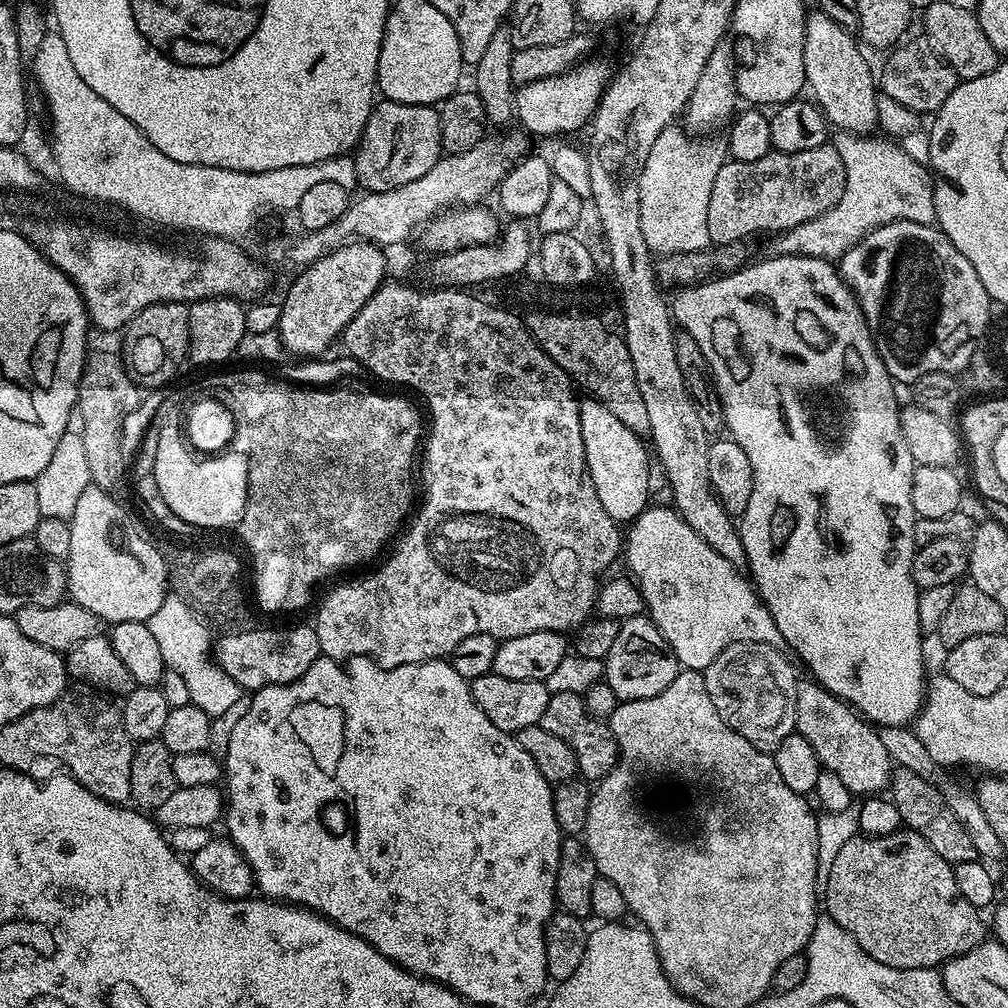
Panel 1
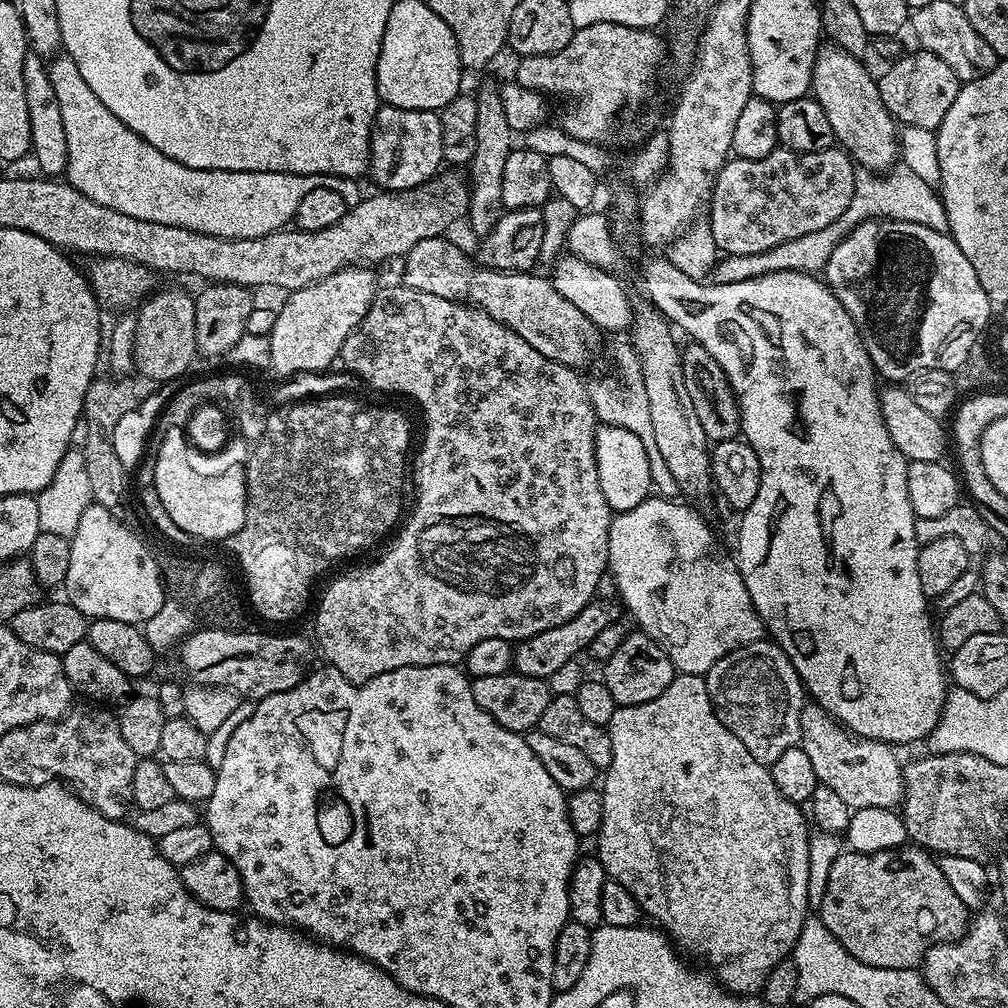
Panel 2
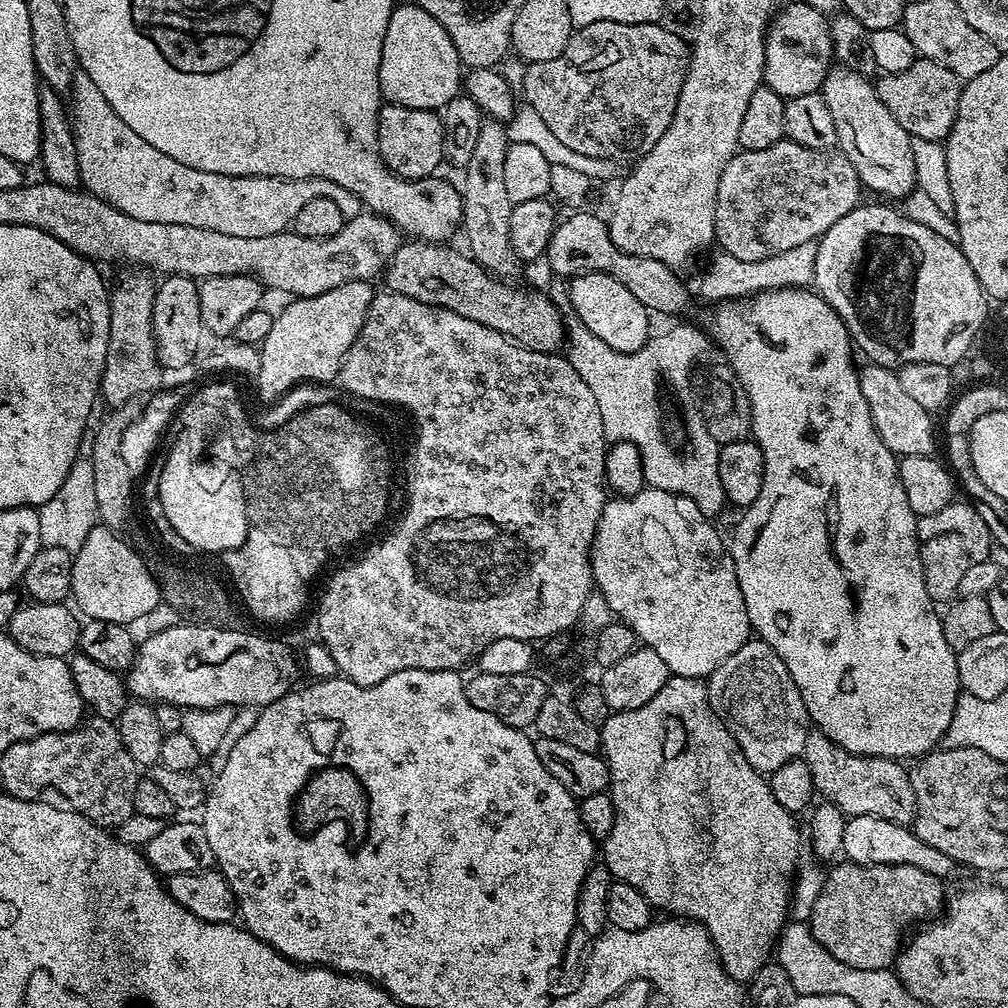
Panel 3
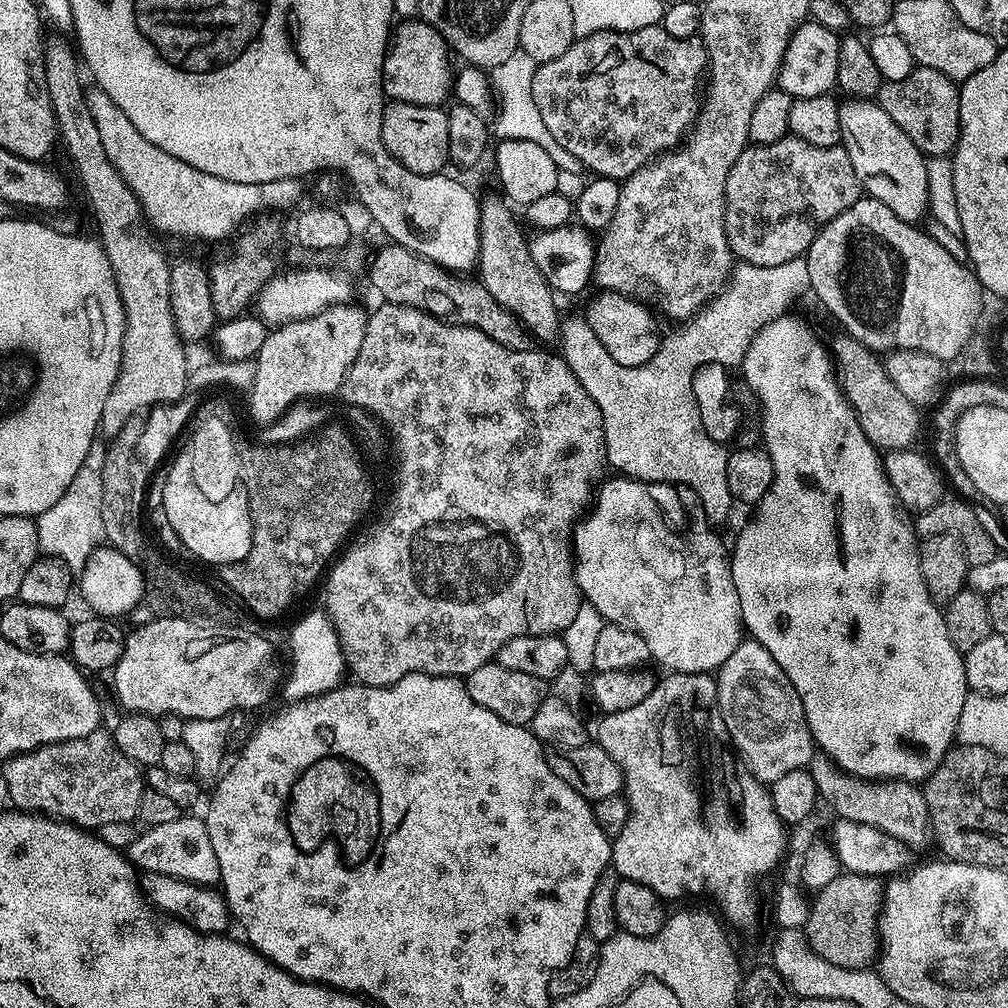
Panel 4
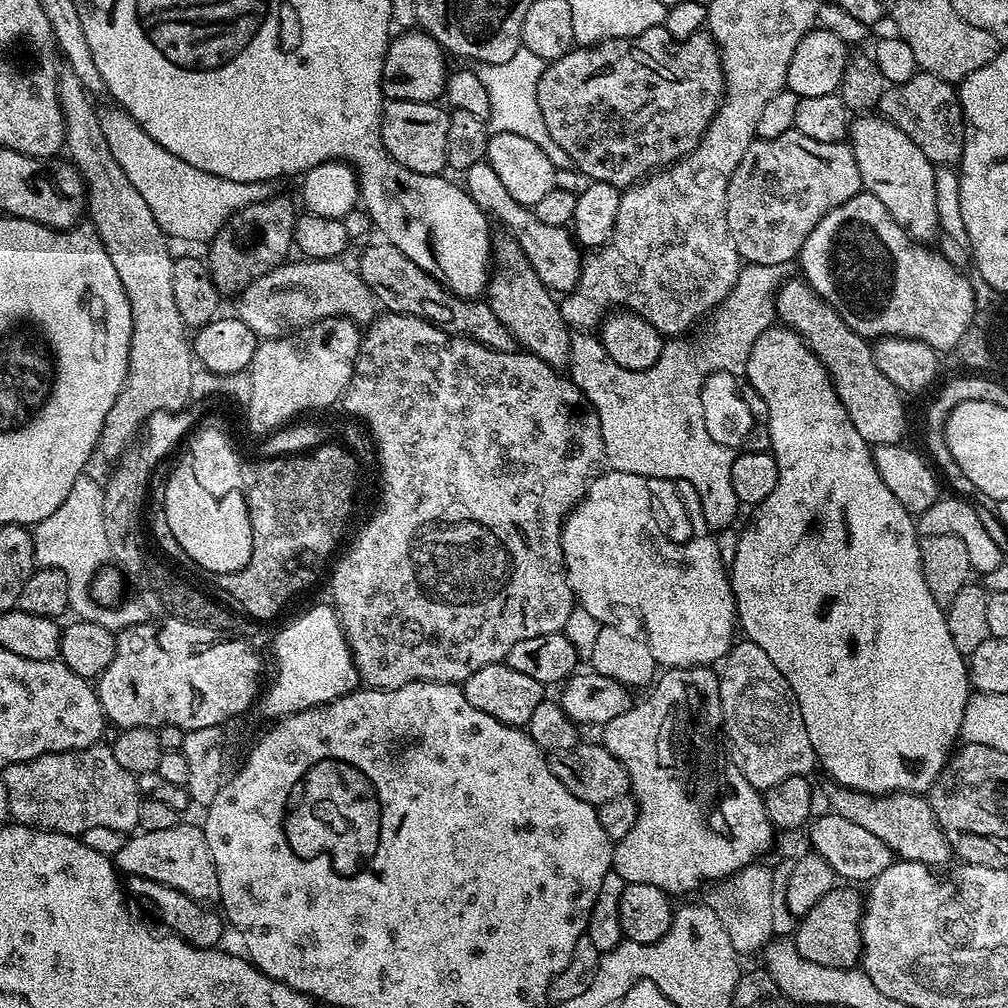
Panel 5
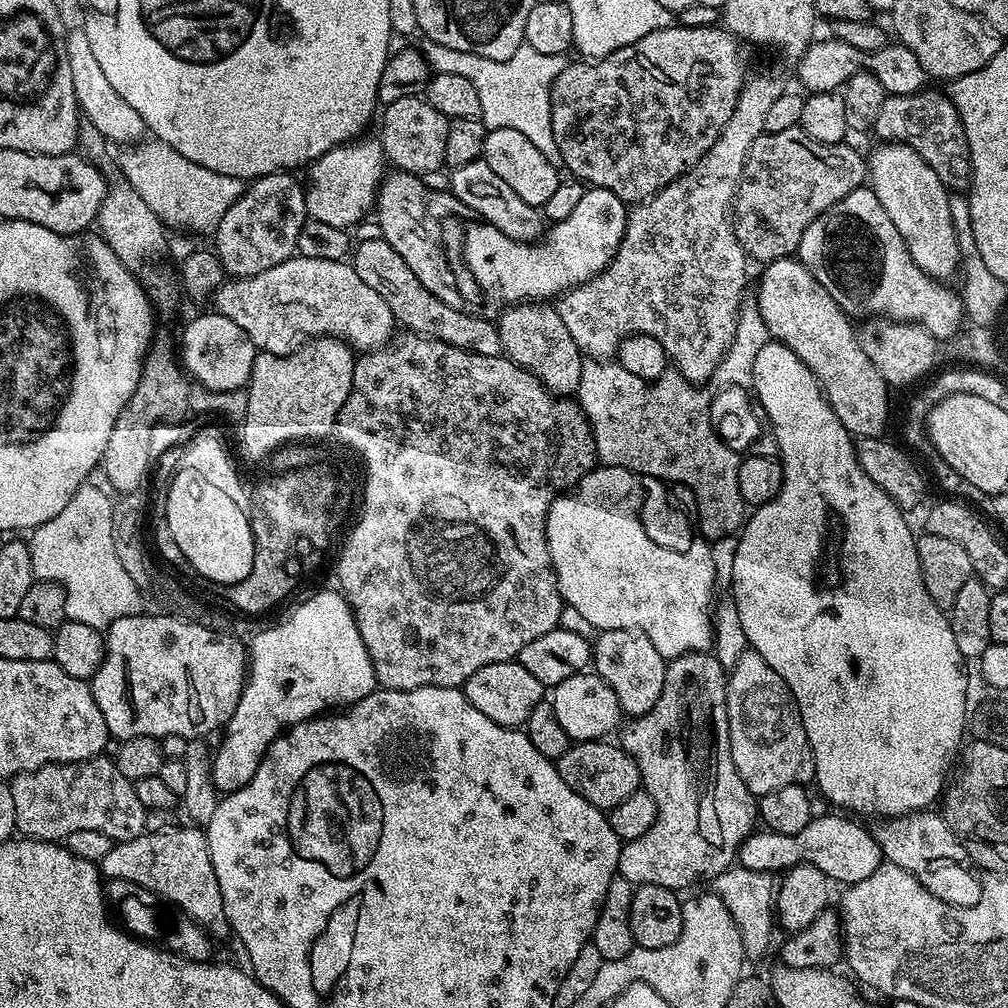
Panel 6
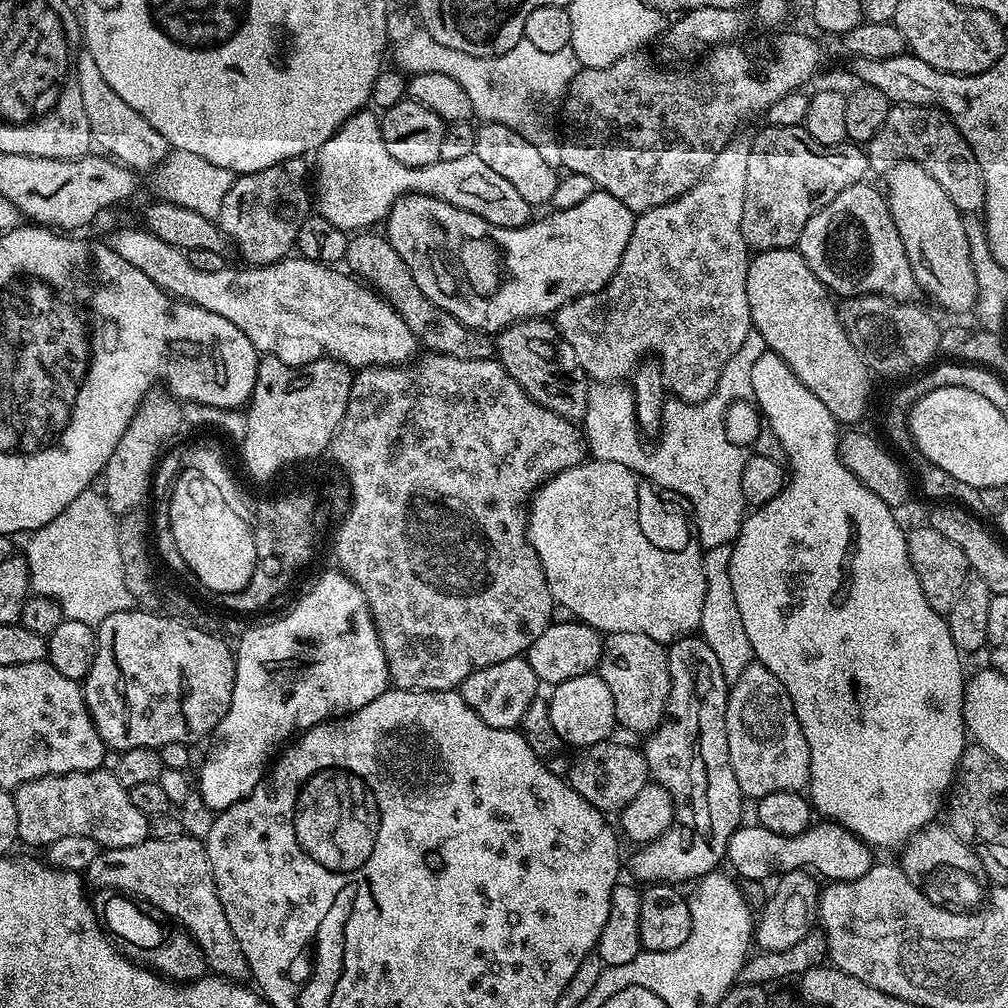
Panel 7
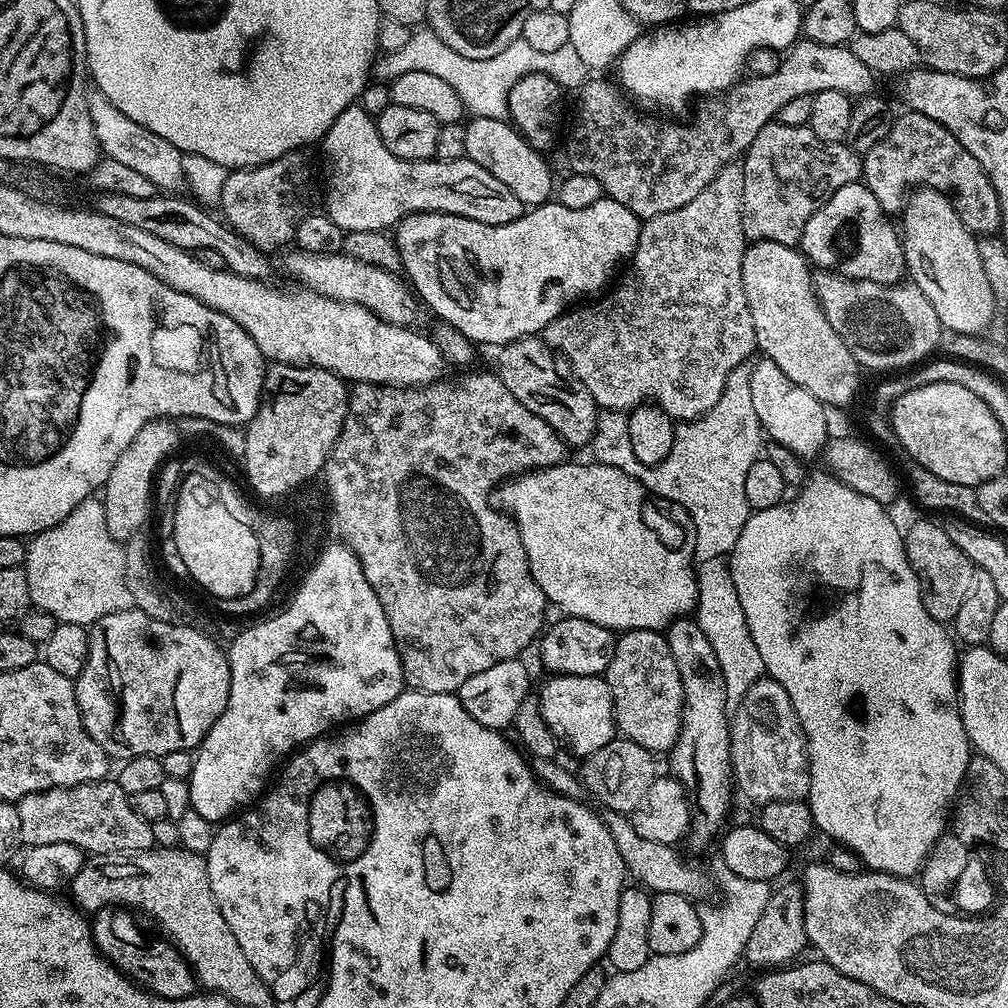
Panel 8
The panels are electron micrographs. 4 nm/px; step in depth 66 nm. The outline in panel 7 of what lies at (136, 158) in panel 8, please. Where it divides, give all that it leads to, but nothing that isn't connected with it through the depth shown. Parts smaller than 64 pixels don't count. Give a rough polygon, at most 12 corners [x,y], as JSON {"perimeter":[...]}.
{"perimeter":[[87,50],[76,77],[93,143],[135,172],[168,140],[114,93]]}

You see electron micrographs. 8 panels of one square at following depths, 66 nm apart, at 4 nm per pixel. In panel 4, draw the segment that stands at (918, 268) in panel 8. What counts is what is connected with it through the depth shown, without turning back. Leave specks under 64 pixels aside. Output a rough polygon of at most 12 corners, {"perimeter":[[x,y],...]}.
{"perimeter":[[868,98],[839,105],[861,189],[898,218],[928,209],[926,158]]}

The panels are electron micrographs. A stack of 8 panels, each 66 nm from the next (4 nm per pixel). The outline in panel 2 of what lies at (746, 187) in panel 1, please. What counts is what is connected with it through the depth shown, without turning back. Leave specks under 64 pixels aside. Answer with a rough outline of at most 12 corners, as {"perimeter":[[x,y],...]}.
{"perimeter":[[839,146],[732,158],[706,223],[762,254],[842,218],[858,168]]}

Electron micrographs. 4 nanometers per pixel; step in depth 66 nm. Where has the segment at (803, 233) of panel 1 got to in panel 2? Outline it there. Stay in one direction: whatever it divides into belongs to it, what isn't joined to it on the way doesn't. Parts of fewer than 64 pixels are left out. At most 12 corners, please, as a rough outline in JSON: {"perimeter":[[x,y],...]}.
{"perimeter":[[905,166],[857,175],[830,226],[762,254],[725,255],[710,276],[742,282],[778,270],[819,273],[863,220],[948,232],[935,187]]}

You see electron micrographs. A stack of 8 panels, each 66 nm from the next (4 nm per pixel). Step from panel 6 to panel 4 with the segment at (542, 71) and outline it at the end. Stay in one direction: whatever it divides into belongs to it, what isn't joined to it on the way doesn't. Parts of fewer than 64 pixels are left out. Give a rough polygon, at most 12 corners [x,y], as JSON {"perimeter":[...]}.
{"perimeter":[[522,51],[491,69],[500,140],[542,146],[561,173],[584,164],[550,135],[534,106],[536,64]]}

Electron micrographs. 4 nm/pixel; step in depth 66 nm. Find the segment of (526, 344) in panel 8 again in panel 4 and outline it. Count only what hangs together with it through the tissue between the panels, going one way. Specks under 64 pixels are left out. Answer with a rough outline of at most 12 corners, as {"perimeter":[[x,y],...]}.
{"perimeter":[[479,201],[479,283],[537,341],[561,313],[513,209]]}

